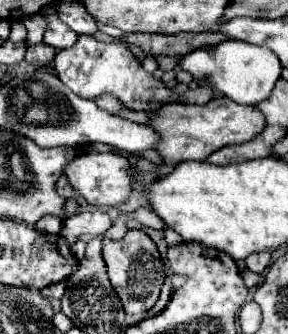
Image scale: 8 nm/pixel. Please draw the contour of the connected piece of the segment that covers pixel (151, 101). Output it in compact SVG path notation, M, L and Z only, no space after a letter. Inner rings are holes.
M78 35L78 41L70 49L58 51L54 59L56 75L64 85L68 85L76 95L84 99L94 99L102 93L114 93L120 101L124 101L128 107L138 111L154 111L162 103L182 101L182 103L208 103L212 99L212 87L198 87L196 91L186 91L182 95L176 95L172 89L168 89L160 79L154 79L154 75L146 73L142 63L132 55L132 51L122 43L102 43L96 41L92 35Z

